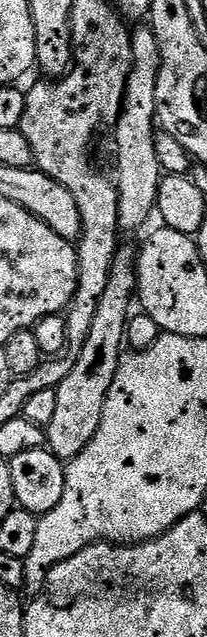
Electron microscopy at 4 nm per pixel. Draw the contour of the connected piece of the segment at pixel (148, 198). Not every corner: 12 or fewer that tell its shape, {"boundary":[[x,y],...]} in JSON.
{"boundary":[[141,23],[113,137],[122,230],[154,216],[161,52]]}

